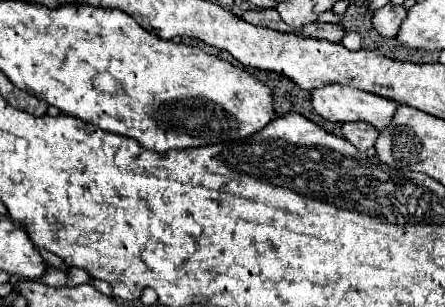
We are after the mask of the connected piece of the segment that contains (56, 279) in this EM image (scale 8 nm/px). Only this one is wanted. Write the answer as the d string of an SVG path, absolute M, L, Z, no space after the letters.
M51 268L45 278L41 278L41 282L49 284L49 286L65 286L69 280L69 274L63 272L63 270L57 270L57 268Z

